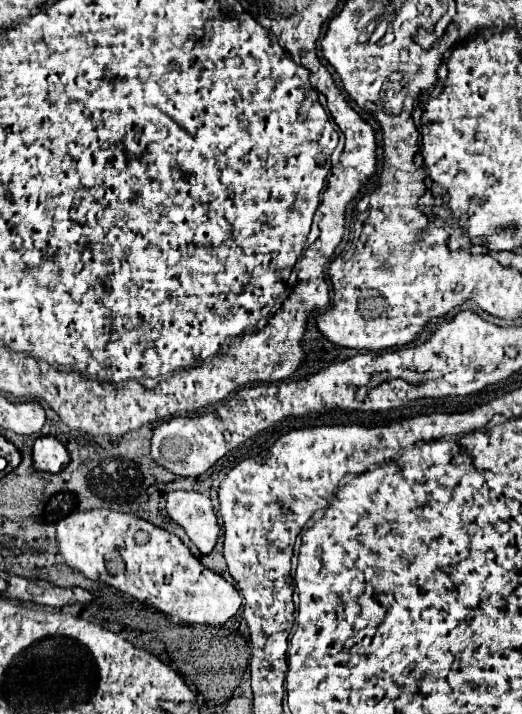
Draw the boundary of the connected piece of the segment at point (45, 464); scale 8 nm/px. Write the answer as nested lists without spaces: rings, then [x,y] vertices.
[[[40,436],[34,442],[32,448],[32,468],[36,472],[48,472],[48,474],[58,474],[64,470],[70,462],[70,456],[56,438],[52,436]]]

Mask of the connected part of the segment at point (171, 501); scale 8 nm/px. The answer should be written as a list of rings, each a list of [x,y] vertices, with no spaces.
[[[170,492],[166,498],[168,516],[178,522],[194,546],[208,554],[220,534],[212,502],[206,494],[200,492]]]

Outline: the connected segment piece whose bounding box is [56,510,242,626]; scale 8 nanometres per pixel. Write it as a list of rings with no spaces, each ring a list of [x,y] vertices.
[[[116,510],[76,512],[58,522],[58,552],[66,566],[90,580],[114,586],[124,594],[188,624],[222,626],[242,606],[238,590],[214,574],[182,544],[182,540],[154,524]]]

